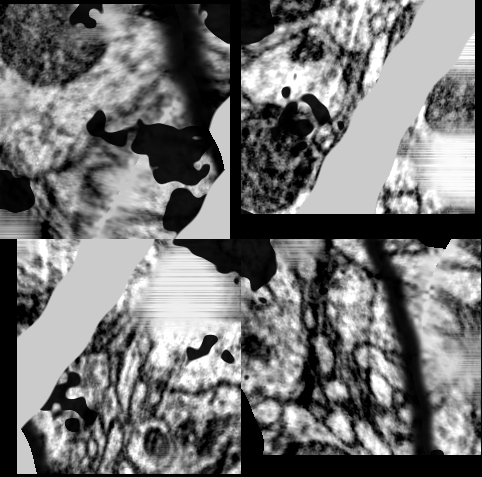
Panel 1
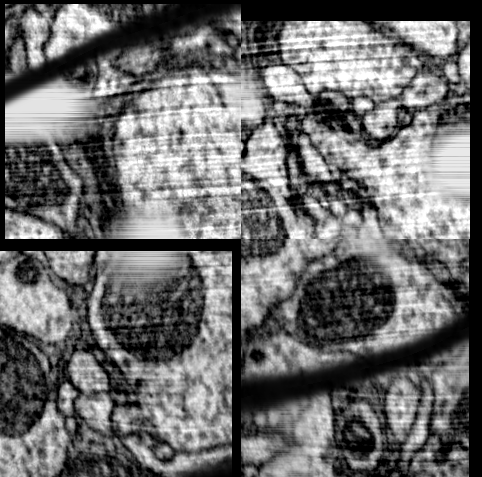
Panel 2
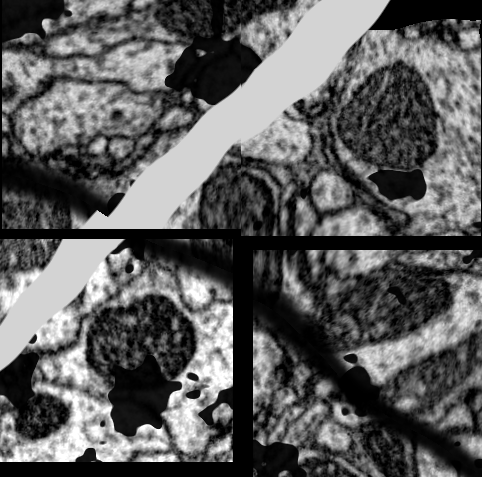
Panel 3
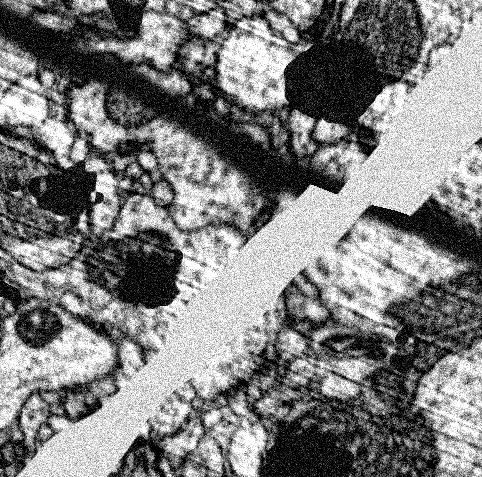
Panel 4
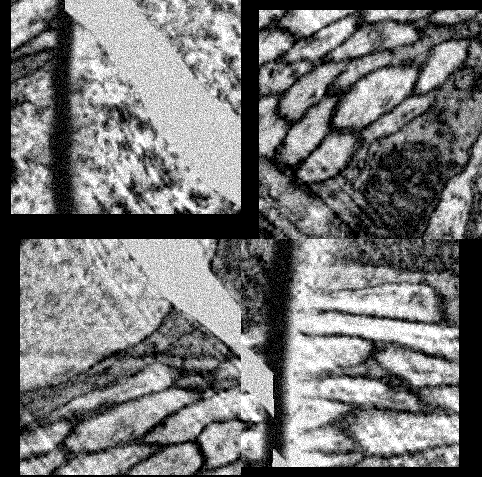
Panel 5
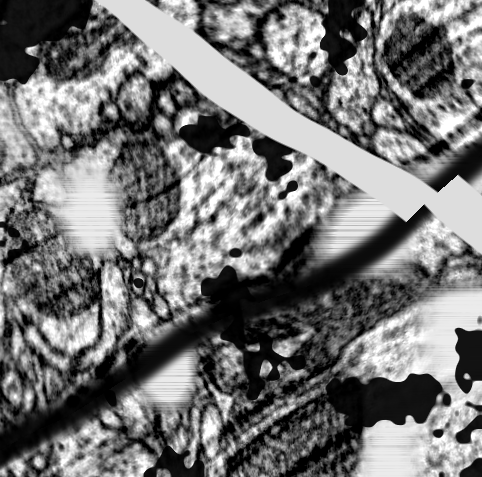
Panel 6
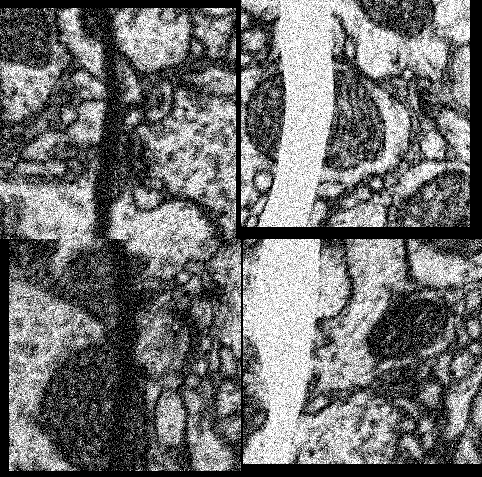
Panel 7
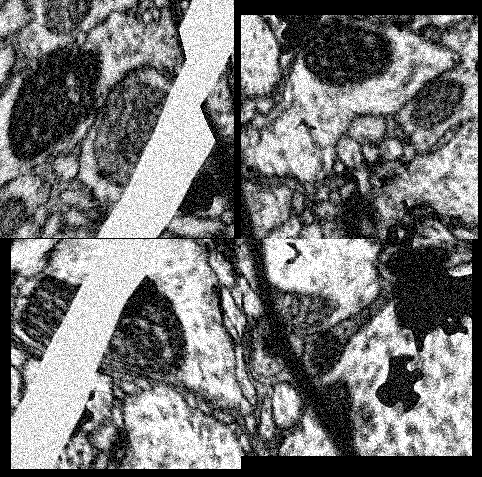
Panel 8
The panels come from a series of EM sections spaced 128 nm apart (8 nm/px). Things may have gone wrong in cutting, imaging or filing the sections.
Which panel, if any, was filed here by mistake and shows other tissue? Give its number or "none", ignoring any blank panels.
5

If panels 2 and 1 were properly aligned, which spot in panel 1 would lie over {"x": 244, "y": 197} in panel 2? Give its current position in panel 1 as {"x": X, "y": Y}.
{"x": 49, "y": 13}

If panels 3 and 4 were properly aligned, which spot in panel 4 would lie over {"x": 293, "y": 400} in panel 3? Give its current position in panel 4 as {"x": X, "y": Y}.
{"x": 303, "y": 351}

